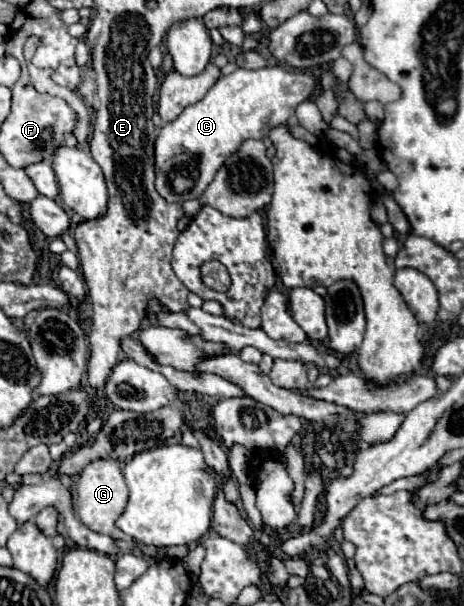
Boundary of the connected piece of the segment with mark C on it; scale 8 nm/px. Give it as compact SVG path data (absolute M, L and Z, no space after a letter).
M273 65L257 71L237 69L221 77L207 95L185 107L183 113L161 127L155 139L155 189L169 203L199 199L225 157L237 151L245 139L265 139L267 133L287 123L299 103L315 91L311 75Z

